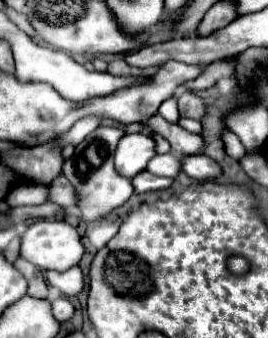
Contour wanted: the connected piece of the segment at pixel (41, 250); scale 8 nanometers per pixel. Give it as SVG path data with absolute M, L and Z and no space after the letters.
M39 220L23 232L21 254L41 270L65 272L85 254L79 232L63 220Z

